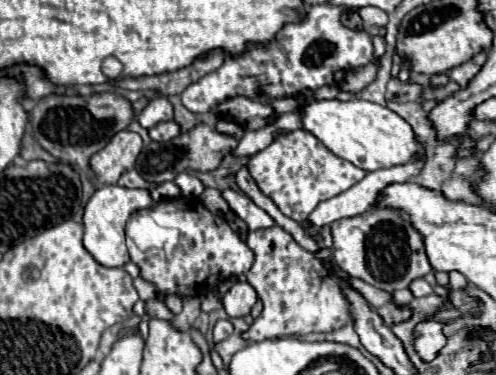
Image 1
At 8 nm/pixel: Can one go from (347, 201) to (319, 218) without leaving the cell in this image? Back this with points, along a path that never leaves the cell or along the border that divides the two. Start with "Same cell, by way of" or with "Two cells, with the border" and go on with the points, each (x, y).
Same cell, by way of (331, 205)

